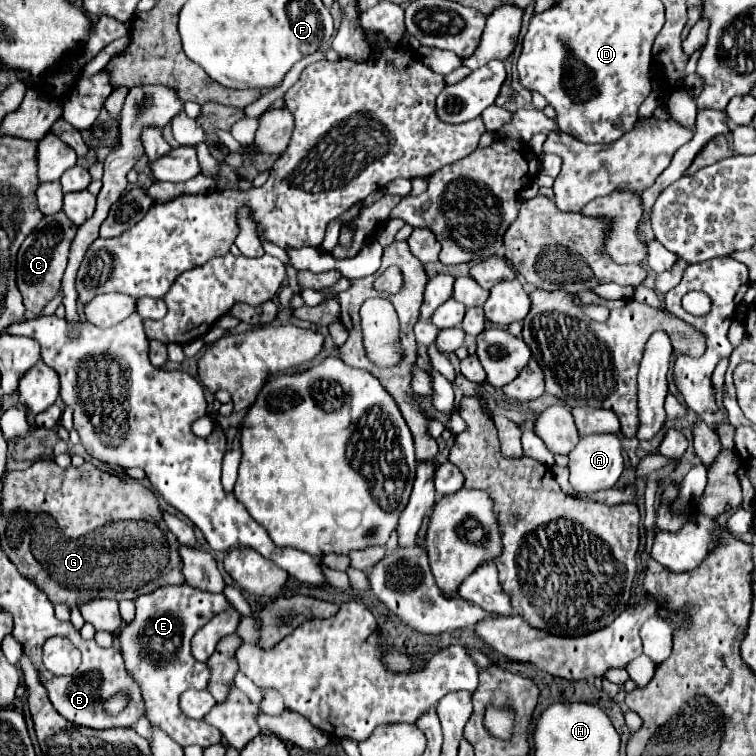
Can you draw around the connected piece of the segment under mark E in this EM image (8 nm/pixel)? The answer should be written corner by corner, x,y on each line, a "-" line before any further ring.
187,584
181,586
163,586
161,590
155,590
153,594
147,594
151,598
137,598
137,618
131,624
125,624
119,638
121,638
121,652
125,658
125,668
129,670
129,676
135,678
141,686
143,698
145,698
145,708
147,708
147,720
153,726
159,726
167,736
171,736
179,746
211,746
221,740
221,732
207,724
205,720
189,720
181,710
179,710
179,694
183,694
189,688
195,690
205,690
209,682
209,668
207,664
195,662
191,656
191,640
199,628
203,628
217,612
221,612
225,606
229,606
227,598
223,594
209,594
201,590
193,590

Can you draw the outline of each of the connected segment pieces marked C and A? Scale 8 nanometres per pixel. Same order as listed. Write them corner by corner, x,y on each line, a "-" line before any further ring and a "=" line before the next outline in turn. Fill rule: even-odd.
61,210
57,214
43,216
37,228
21,244
17,254
17,286
23,294
23,302
29,312
41,314
43,308
53,300
53,296
61,288
61,278
67,266
67,256
69,256
69,248
75,238
75,232
77,232
77,226
=
615,434
581,436
579,444
569,452
569,472
569,482
577,492
595,492
611,488
623,472
623,454
619,438

